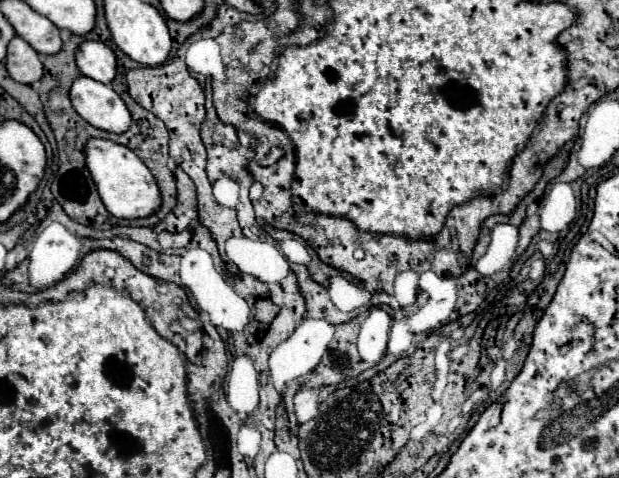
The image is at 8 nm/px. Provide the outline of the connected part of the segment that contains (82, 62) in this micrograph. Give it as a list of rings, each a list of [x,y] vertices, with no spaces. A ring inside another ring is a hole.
[[[85,40],[83,44],[79,44],[79,48],[75,50],[75,62],[81,74],[103,84],[111,84],[117,72],[113,50],[97,40]]]

